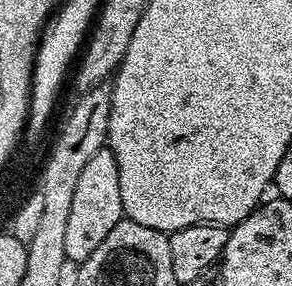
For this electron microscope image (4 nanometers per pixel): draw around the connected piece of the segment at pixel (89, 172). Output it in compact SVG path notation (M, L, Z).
M102 149L86 161L78 186L74 188L74 202L70 204L70 217L66 220L66 260L69 264L79 265L102 245L102 240L114 225L125 218L122 205L122 189L118 185L118 161L114 153Z

